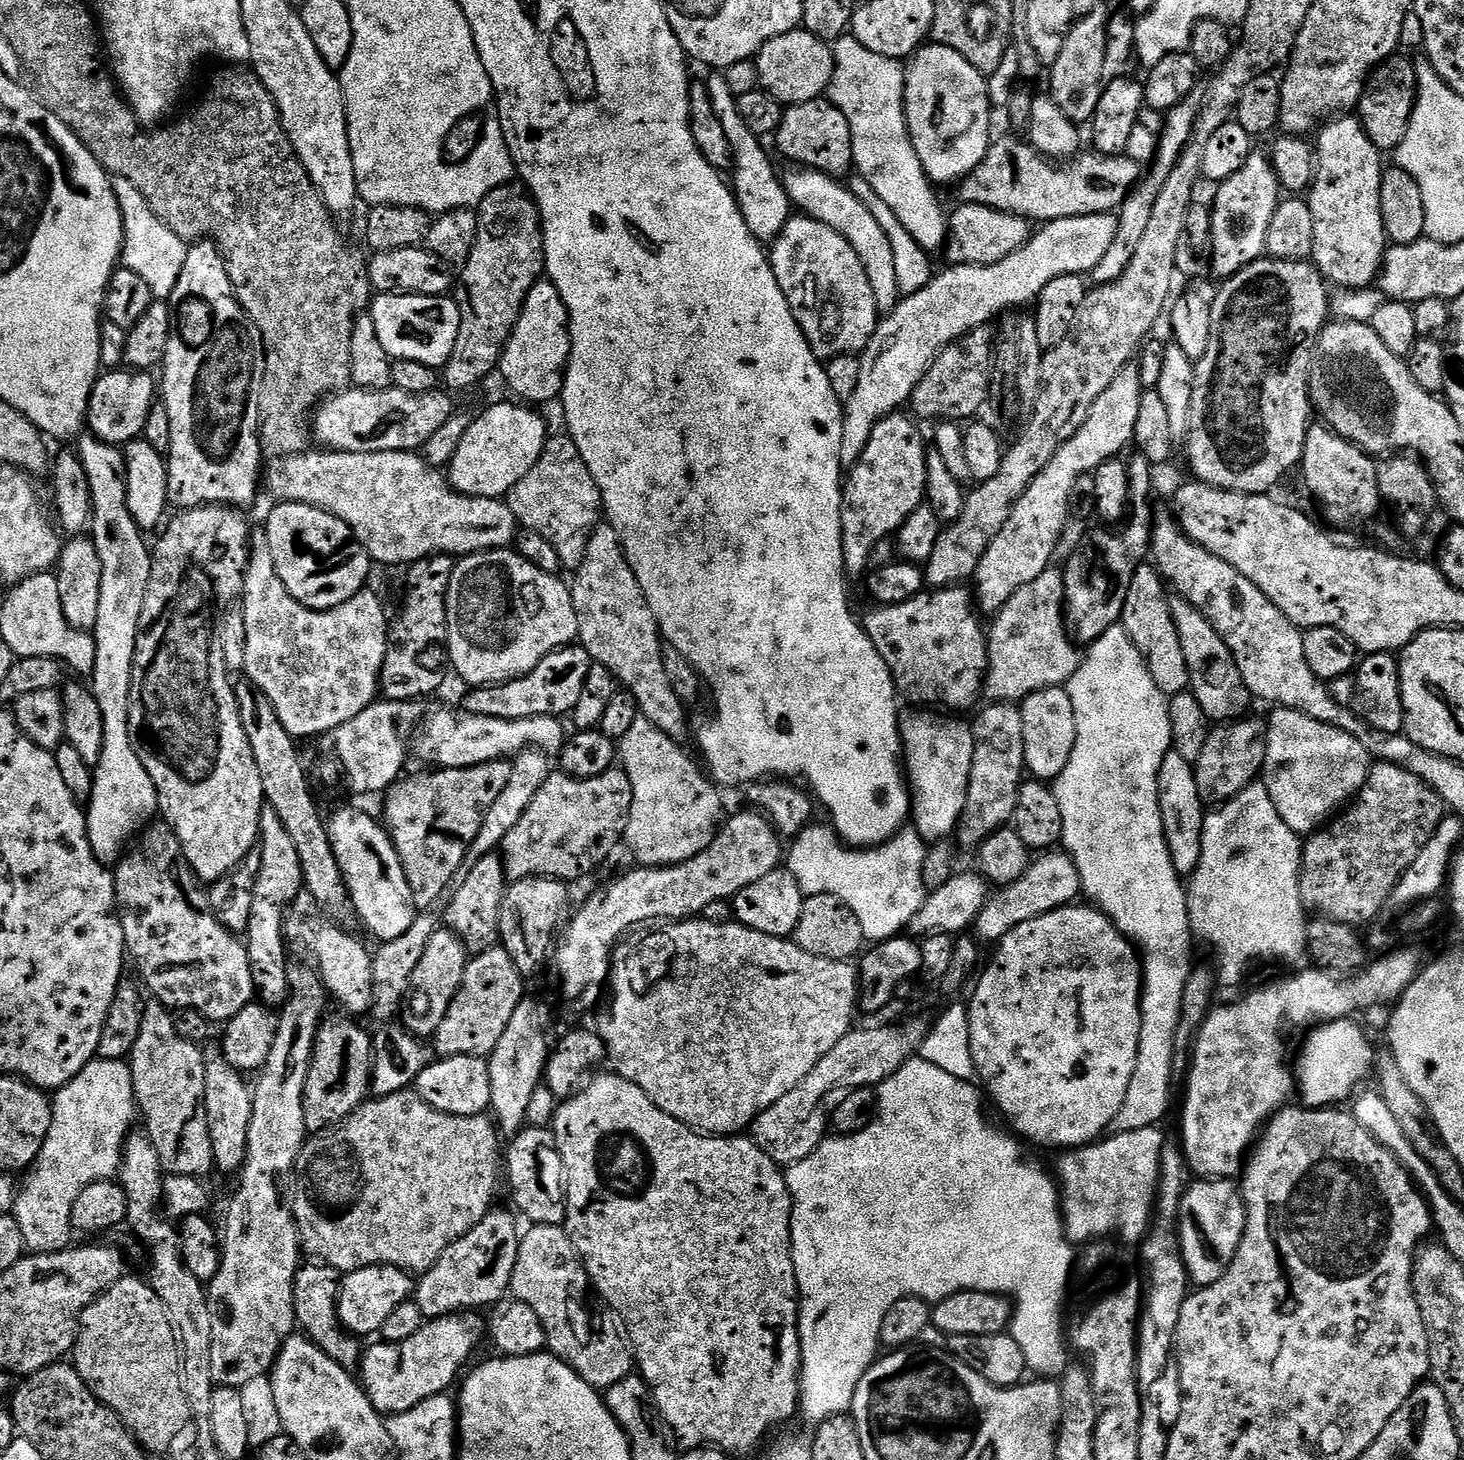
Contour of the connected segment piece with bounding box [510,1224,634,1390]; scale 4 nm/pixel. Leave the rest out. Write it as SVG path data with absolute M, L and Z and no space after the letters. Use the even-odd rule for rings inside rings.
M537 1224L529 1229L520 1238L510 1292L538 1314L548 1335L547 1351L566 1361L597 1390L606 1390L633 1375L634 1349L625 1329L599 1299L592 1300L588 1272L567 1231L555 1224Z

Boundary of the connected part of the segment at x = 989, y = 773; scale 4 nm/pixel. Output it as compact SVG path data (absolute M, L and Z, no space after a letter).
M988 702L985 705L977 714L976 720L971 721L974 758L966 790L966 806L962 810L954 833L955 843L960 843L969 850L979 848L985 837L1011 821L1018 802L1020 786L1026 776L1024 731L1019 707L1015 703L999 702Z

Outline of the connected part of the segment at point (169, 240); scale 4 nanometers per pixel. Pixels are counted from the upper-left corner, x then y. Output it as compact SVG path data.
M117 179L114 189L116 201L120 204L120 214L124 219L123 267L139 274L146 286L150 286L157 301L167 301L178 282L178 274L182 270L182 262L186 258L189 245L156 217L154 210L150 210L146 198L142 198L140 191L130 186L128 180Z

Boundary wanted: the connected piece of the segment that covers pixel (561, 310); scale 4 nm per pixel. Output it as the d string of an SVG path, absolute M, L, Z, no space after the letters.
M542 278L526 294L526 302L520 311L498 365L499 375L504 375L513 397L533 405L544 404L561 395L564 390L563 371L568 367L568 355L572 349L568 339L568 311L558 290L547 278Z

